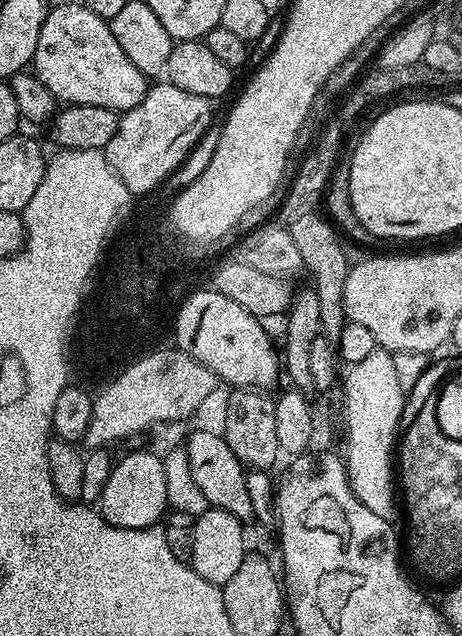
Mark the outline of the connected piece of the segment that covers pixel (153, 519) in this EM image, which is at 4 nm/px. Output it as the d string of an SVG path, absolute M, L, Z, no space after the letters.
M134 450L113 463L100 499L100 513L109 526L148 530L163 521L168 510L165 464L161 457L146 450Z

